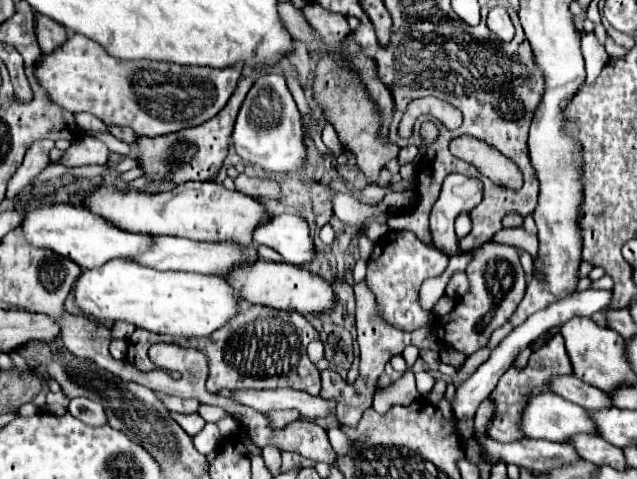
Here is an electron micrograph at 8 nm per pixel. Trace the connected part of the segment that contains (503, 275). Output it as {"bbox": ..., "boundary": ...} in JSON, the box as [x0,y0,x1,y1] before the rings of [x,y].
{"bbox":[444,242,526,356],"boundary":[[[486,242],[478,248],[472,248],[470,254],[472,260],[466,268],[466,274],[470,278],[470,292],[456,302],[456,308],[448,314],[448,322],[444,324],[444,342],[454,350],[464,352],[466,356],[488,344],[490,334],[514,314],[526,290],[524,270],[514,246]]]}

